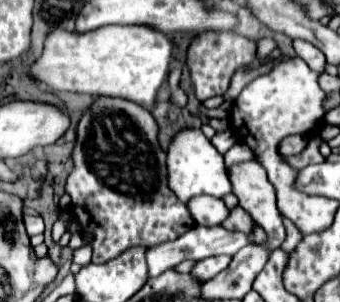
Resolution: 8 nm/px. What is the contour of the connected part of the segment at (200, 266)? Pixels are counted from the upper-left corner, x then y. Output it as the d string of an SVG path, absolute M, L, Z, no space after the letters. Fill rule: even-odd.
M221 255L221 257L213 257L213 259L201 259L195 263L195 267L191 269L191 275L199 281L205 283L207 279L211 279L213 275L217 275L219 271L223 271L229 265L231 257Z

